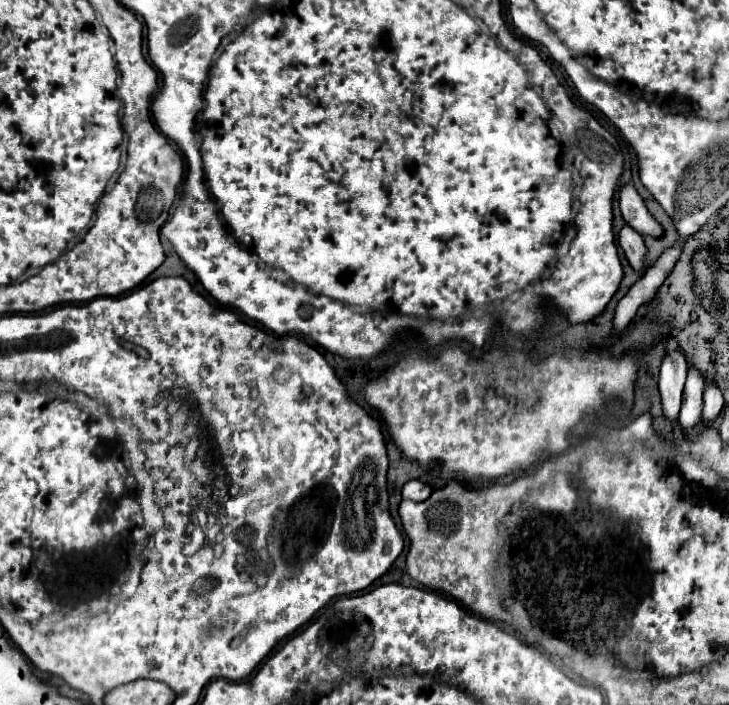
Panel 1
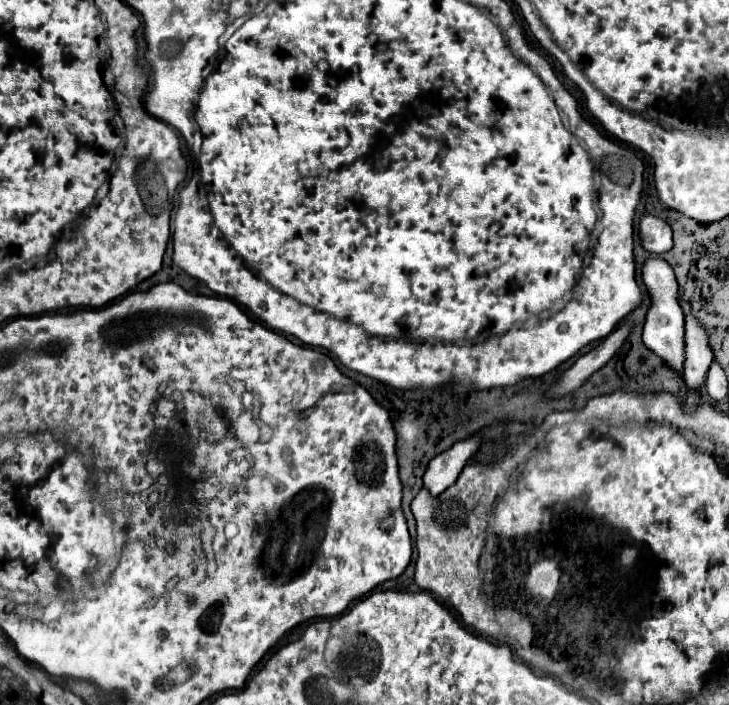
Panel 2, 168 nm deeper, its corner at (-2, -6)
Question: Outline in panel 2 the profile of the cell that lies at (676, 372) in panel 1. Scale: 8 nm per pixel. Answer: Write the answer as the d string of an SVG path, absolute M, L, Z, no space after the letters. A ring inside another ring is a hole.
M650 258L644 264L642 270L642 280L648 288L648 294L652 298L652 306L646 314L646 324L644 324L644 344L658 354L666 364L670 364L676 372L682 372L682 362L684 362L684 314L678 304L678 282L674 276L674 270L668 262L662 258Z

